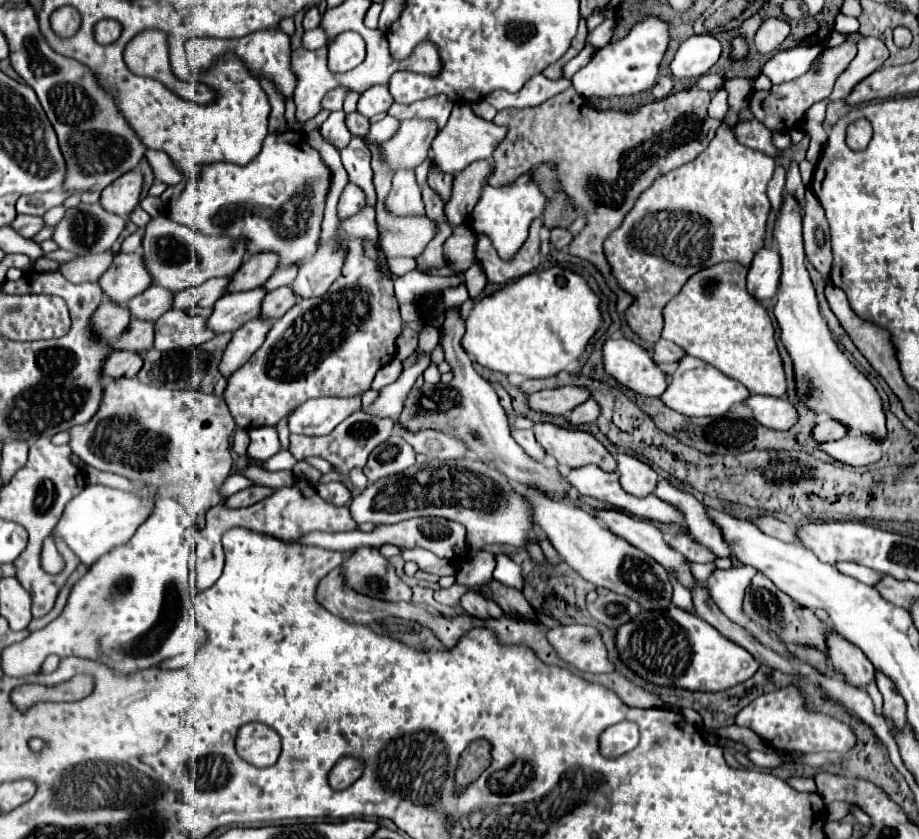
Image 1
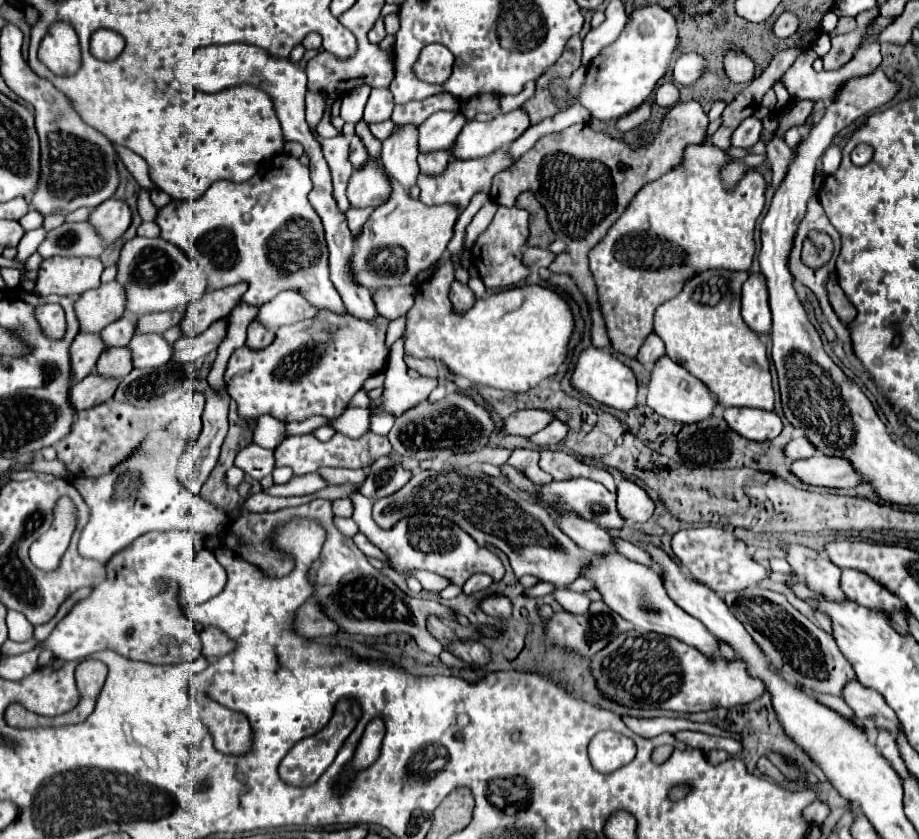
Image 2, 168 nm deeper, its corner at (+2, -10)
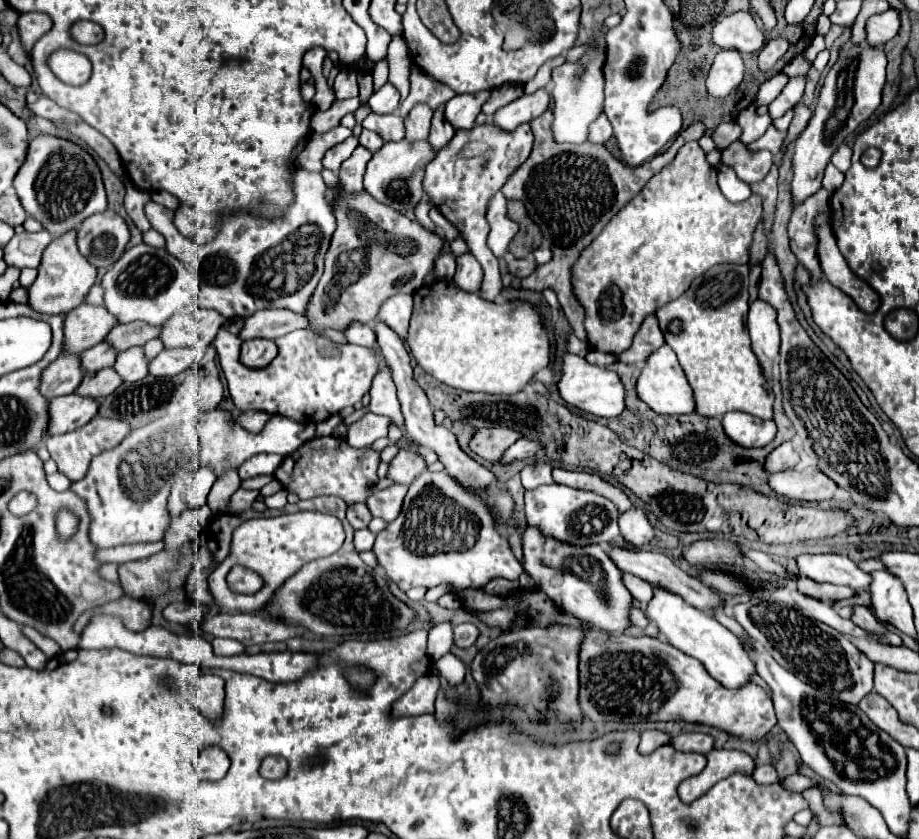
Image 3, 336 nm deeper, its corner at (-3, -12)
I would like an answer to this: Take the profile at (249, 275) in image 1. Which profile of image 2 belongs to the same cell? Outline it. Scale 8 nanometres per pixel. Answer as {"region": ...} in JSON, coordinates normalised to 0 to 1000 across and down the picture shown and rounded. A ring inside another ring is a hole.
{"region":[[[261,336],[255,341],[231,346],[222,355],[218,355],[218,360],[207,362],[200,374],[200,384],[196,384],[196,389],[200,391],[200,398],[202,400],[218,398],[231,384],[248,377],[263,360],[263,353],[268,346],[270,346],[270,338]]]}

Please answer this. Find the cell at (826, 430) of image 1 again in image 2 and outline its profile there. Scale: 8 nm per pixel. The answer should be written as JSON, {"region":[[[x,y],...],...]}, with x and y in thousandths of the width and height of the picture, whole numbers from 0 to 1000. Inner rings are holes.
{"region":[[[868,520],[864,522],[857,532],[855,532],[855,544],[860,548],[868,548],[868,546],[881,546],[884,541],[888,541],[890,536],[884,532],[884,527],[875,520]]]}

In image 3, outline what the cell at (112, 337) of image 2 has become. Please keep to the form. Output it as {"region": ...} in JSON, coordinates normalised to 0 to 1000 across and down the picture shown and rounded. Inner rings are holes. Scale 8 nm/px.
{"region":[[[110,408],[92,420],[88,420],[88,441],[92,446],[101,446],[101,443],[108,443],[112,439],[121,439],[123,436],[123,429],[125,429],[127,420],[123,420],[123,415],[119,415],[119,410]]]}

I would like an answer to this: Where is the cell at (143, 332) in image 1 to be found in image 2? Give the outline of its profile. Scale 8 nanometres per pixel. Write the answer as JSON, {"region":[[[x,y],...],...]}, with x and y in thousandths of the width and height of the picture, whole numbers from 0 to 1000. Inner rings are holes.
{"region":[[[139,412],[113,417],[107,427],[104,439],[107,439],[107,446],[111,446],[111,448],[124,448],[124,451],[133,453],[146,439]]]}

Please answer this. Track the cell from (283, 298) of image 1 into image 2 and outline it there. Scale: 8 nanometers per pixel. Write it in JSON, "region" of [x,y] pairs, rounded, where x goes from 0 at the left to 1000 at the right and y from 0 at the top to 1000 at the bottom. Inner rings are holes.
{"region":[[[274,381],[270,389],[270,405],[268,412],[272,415],[287,415],[298,405],[298,393],[289,391],[283,381]]]}

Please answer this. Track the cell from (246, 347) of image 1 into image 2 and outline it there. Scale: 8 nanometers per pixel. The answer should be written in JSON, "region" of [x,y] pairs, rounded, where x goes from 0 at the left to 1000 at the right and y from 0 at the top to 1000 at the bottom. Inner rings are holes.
{"region":[[[237,460],[237,462],[229,462],[224,470],[224,484],[222,484],[222,493],[220,493],[220,517],[218,522],[209,529],[209,534],[205,534],[205,539],[198,544],[198,551],[194,555],[194,565],[198,577],[209,586],[209,589],[218,589],[220,577],[224,574],[226,565],[231,563],[231,558],[237,551],[237,541],[239,541],[239,532],[246,522],[248,515],[248,482],[250,482],[250,470],[248,470],[248,460]]]}

